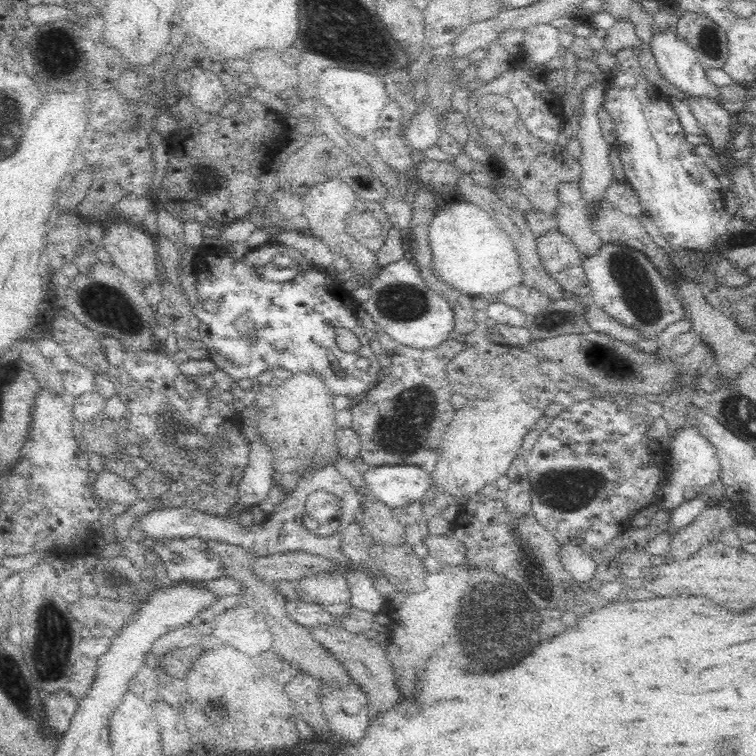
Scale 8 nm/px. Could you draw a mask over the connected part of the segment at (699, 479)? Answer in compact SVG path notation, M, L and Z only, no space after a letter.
M686 424L682 430L676 432L676 436L669 442L668 465L661 490L657 493L657 498L651 502L656 510L667 509L674 510L677 506L686 504L686 502L704 496L703 488L714 484L720 478L721 465L717 456L716 448L706 440L698 440L699 430Z

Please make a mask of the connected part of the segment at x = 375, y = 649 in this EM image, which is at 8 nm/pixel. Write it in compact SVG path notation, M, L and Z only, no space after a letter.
M313 626L308 629L311 638L317 644L327 648L345 666L347 673L353 677L353 680L364 689L364 693L368 697L370 718L376 718L382 710L388 710L394 704L398 704L401 693L394 685L394 668L390 660L386 658L386 652L380 644L376 644L364 636L336 628L336 626Z

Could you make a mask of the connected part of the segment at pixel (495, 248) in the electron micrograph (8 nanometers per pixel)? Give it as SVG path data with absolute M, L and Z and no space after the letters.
M462 197L438 209L428 226L428 238L432 246L434 274L462 294L498 296L522 284L523 270L510 236L488 212Z

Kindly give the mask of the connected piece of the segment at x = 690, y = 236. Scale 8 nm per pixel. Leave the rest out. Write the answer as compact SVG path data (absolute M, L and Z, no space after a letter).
M624 48L615 53L617 71L611 73L610 81L606 85L606 100L603 102L604 117L614 123L616 134L615 143L619 150L619 159L624 166L626 180L638 193L643 212L651 218L660 229L667 243L673 249L700 251L706 257L706 267L716 275L719 284L728 289L737 289L747 285L752 278L746 272L740 272L731 262L717 254L717 243L727 232L730 219L725 208L723 189L716 173L706 164L702 156L692 150L692 145L686 140L686 132L666 96L649 82L644 76L644 70L632 49Z

